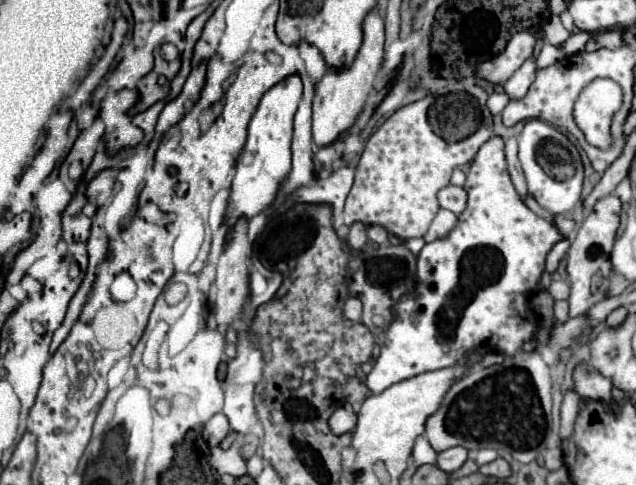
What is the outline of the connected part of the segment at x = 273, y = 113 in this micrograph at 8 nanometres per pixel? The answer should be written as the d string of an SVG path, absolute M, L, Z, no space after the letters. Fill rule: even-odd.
M291 74L271 90L267 90L249 122L247 144L237 162L237 174L231 186L229 206L227 206L227 224L233 226L241 216L253 218L263 212L275 198L279 184L287 178L291 170L291 132L293 116L297 112L299 100L303 94L303 82L299 74Z

